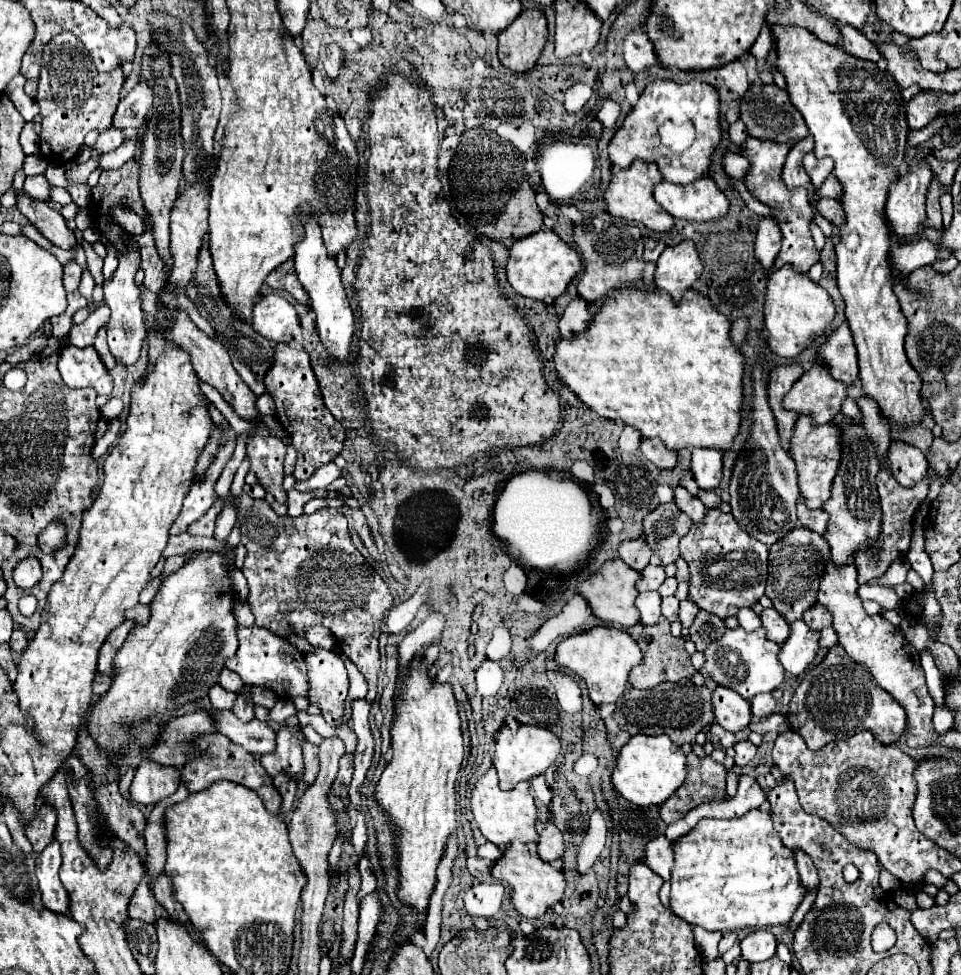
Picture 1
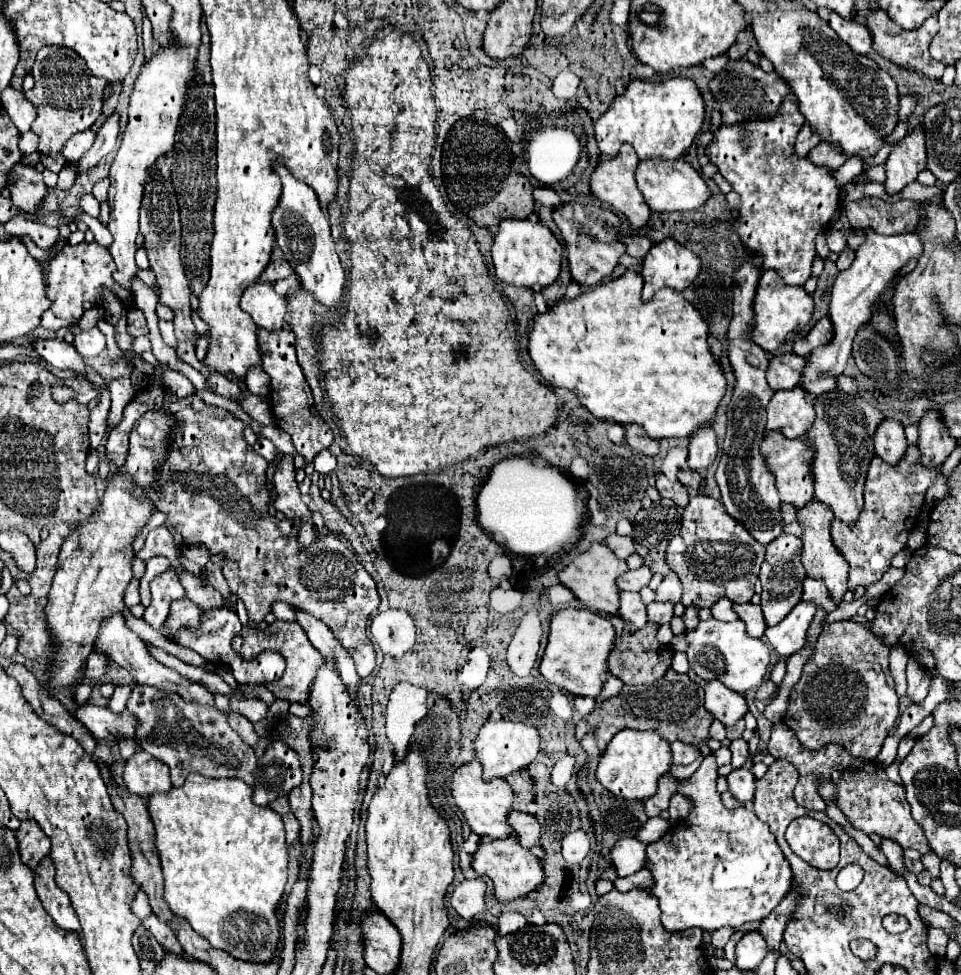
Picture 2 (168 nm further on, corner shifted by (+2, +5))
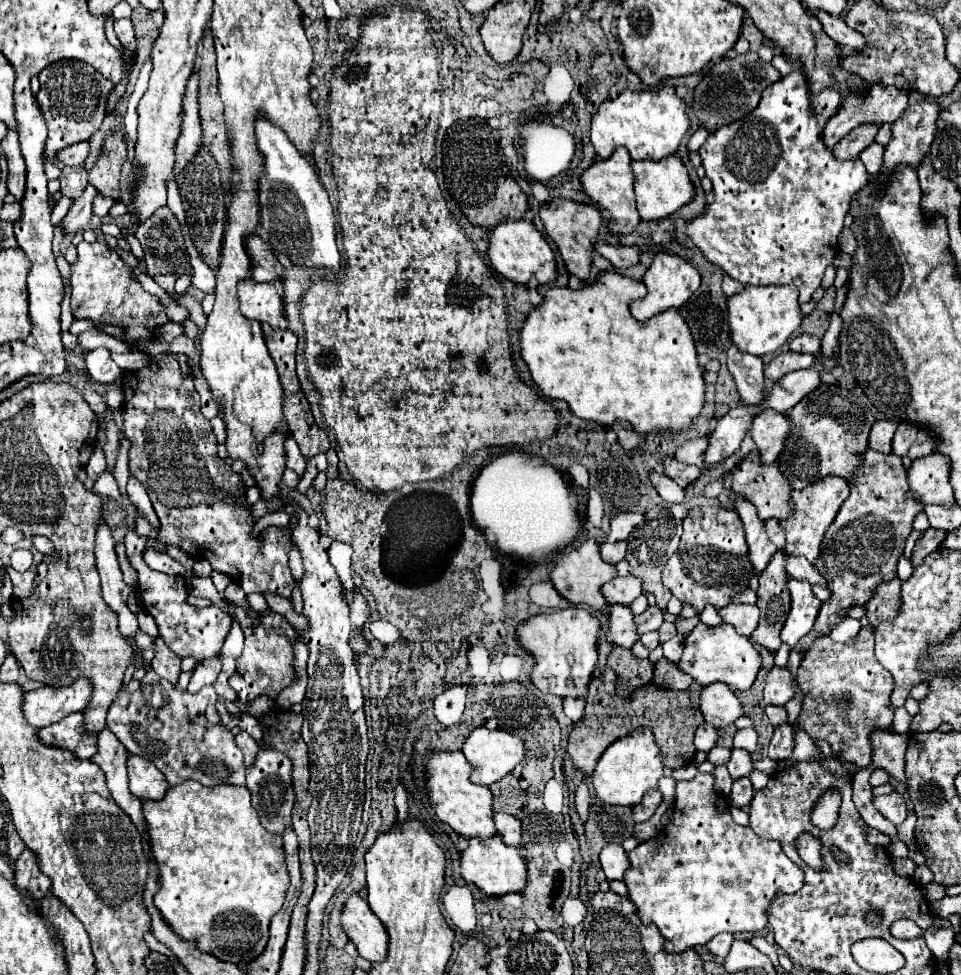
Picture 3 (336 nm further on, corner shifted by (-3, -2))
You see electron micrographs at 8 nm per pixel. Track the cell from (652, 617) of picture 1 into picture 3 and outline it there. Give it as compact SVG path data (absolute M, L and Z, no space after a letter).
M611 605L611 615L609 615L609 627L611 631L607 633L607 641L621 645L621 647L633 647L641 635L637 633L635 625L635 615L629 605Z

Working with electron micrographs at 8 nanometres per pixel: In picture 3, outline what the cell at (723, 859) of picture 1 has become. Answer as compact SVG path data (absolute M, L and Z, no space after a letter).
M697 773L695 779L677 783L673 821L665 825L657 837L633 849L629 861L631 869L625 873L629 899L637 905L637 915L643 923L655 923L659 927L661 935L667 939L669 953L705 945L723 931L763 931L773 897L777 893L797 893L803 885L801 869L783 853L779 841L763 839L751 827L737 825L731 819L725 799L721 799L721 803L715 801L715 777L711 773Z

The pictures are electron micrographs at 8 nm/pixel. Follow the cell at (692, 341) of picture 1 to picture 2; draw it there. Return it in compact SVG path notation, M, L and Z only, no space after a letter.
M626 270L620 278L614 278L606 284L600 284L596 288L590 288L586 292L582 292L578 298L562 298L558 300L556 304L552 304L544 314L536 314L532 318L532 326L528 330L528 354L530 354L530 360L532 364L538 368L538 372L544 376L544 380L548 380L550 386L558 386L558 388L566 388L570 392L576 394L578 402L590 412L594 414L596 418L600 420L612 420L616 424L638 424L644 428L644 432L654 438L654 440L660 440L660 438L688 438L692 436L702 424L708 424L714 420L714 412L726 392L726 378L718 366L718 362L714 360L714 356L710 354L710 348L706 344L706 338L708 338L708 326L704 322L704 318L700 316L700 312L690 306L680 292L676 290L660 290L654 294L654 298L650 302L642 302L640 300L640 292L642 292L642 276L638 272L632 272L632 270Z

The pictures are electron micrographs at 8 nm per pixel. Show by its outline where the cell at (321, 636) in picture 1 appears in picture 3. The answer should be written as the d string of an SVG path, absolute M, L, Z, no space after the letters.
M257 593L247 595L247 601L249 601L249 605L251 605L253 611L261 611L261 613L269 611L269 605L267 605L267 601L265 601L263 595L257 595Z

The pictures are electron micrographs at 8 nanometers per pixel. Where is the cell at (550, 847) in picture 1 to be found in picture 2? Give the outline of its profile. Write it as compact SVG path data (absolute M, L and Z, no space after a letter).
M512 810L508 814L508 826L512 826L520 846L524 846L524 848L540 846L540 824L532 814Z

